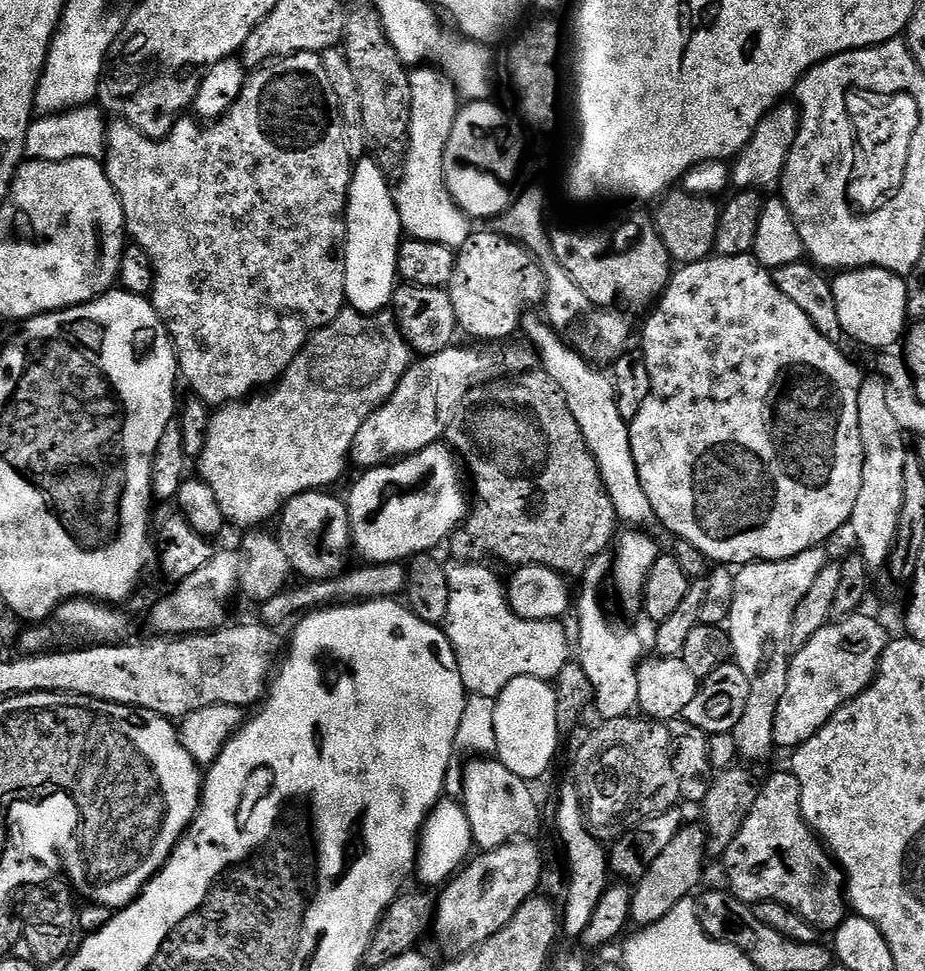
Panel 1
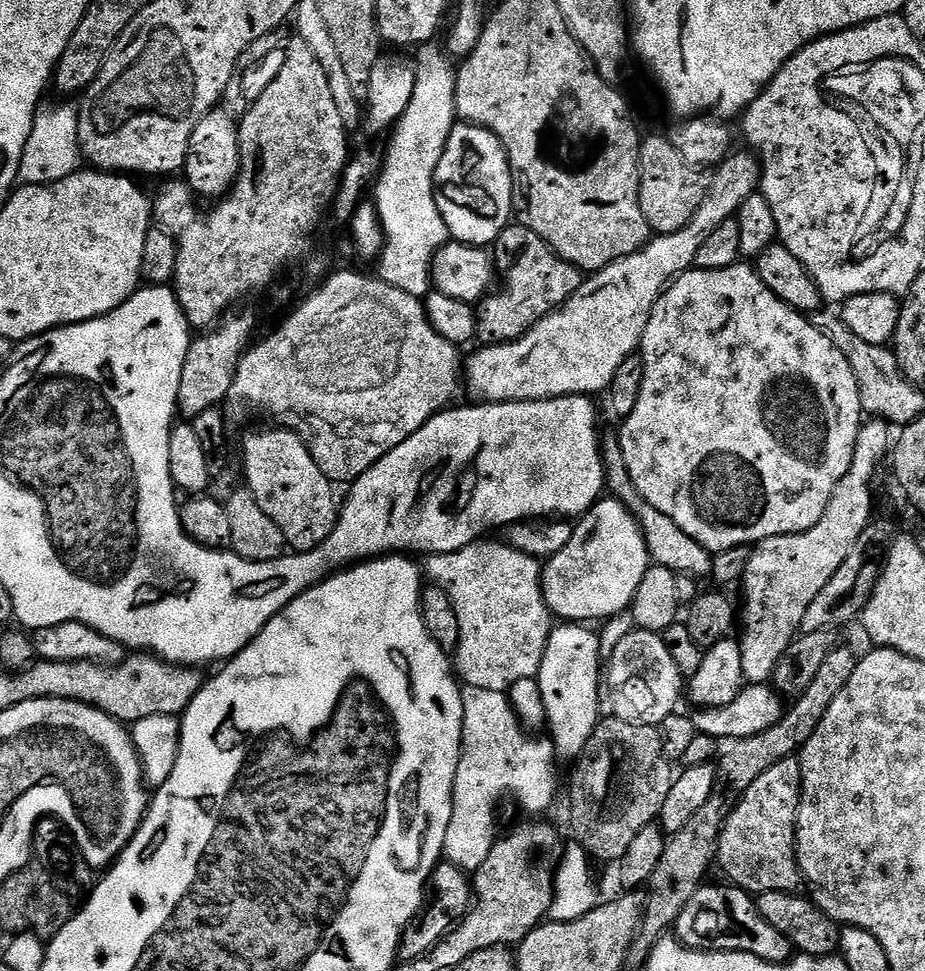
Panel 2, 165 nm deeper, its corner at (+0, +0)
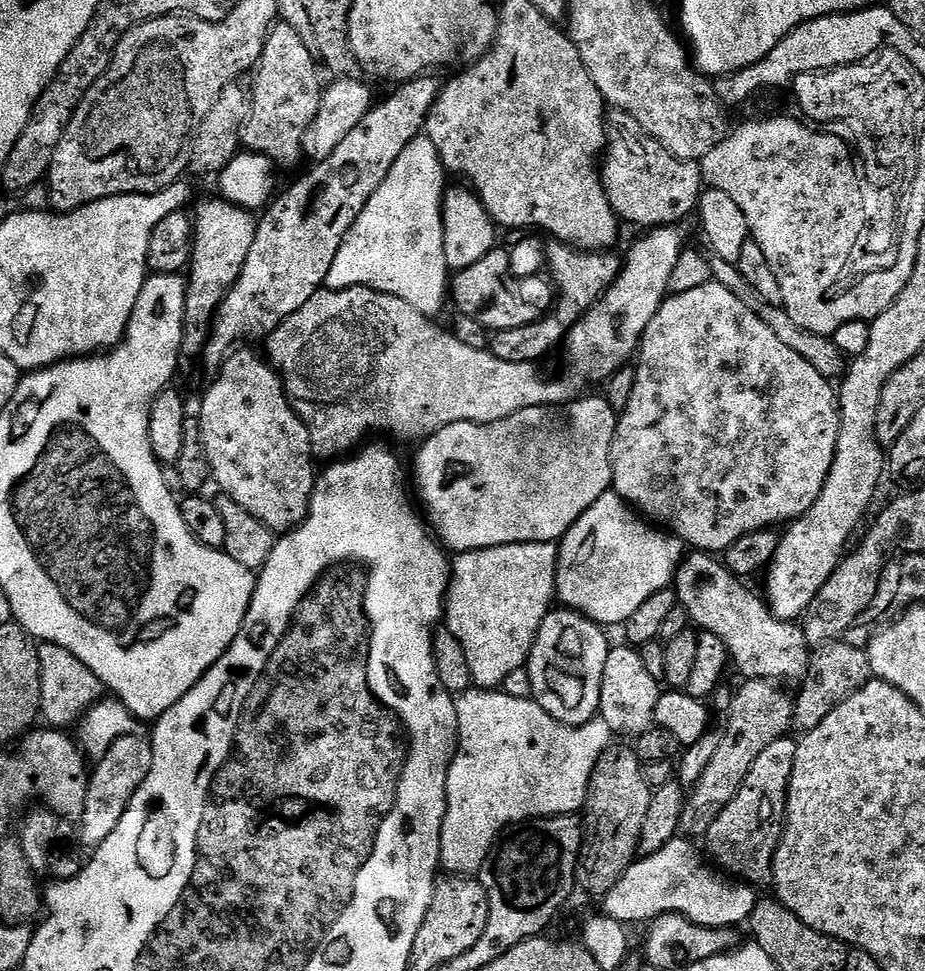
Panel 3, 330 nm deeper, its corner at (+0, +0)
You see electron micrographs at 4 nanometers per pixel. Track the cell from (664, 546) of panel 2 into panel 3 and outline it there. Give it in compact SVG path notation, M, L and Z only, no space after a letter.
M708 554L689 555L683 563L674 587L677 603L687 611L700 611L702 619L709 629L723 636L733 661L736 660L748 671L752 678L769 678L777 682L796 680L809 675L810 652L809 637L799 623L772 611L767 599L751 588L744 578L734 578L734 573L727 563L718 561Z

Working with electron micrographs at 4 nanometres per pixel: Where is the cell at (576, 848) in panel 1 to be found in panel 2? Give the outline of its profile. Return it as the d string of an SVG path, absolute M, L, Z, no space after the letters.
M564 622L559 626L553 627L551 634L548 636L548 645L544 651L542 666L540 667L538 683L540 685L540 693L542 694L542 702L544 703L544 719L546 721L546 728L547 731L552 731L552 733L550 733L552 746L555 748L557 757L559 757L561 761L572 759L572 761L575 761L577 758L583 756L584 747L586 747L590 742L590 738L594 734L596 725L599 724L602 719L602 713L600 713L600 696L602 700L602 655L600 653L600 638L595 631L592 633L588 628L591 627L585 626L580 622Z

